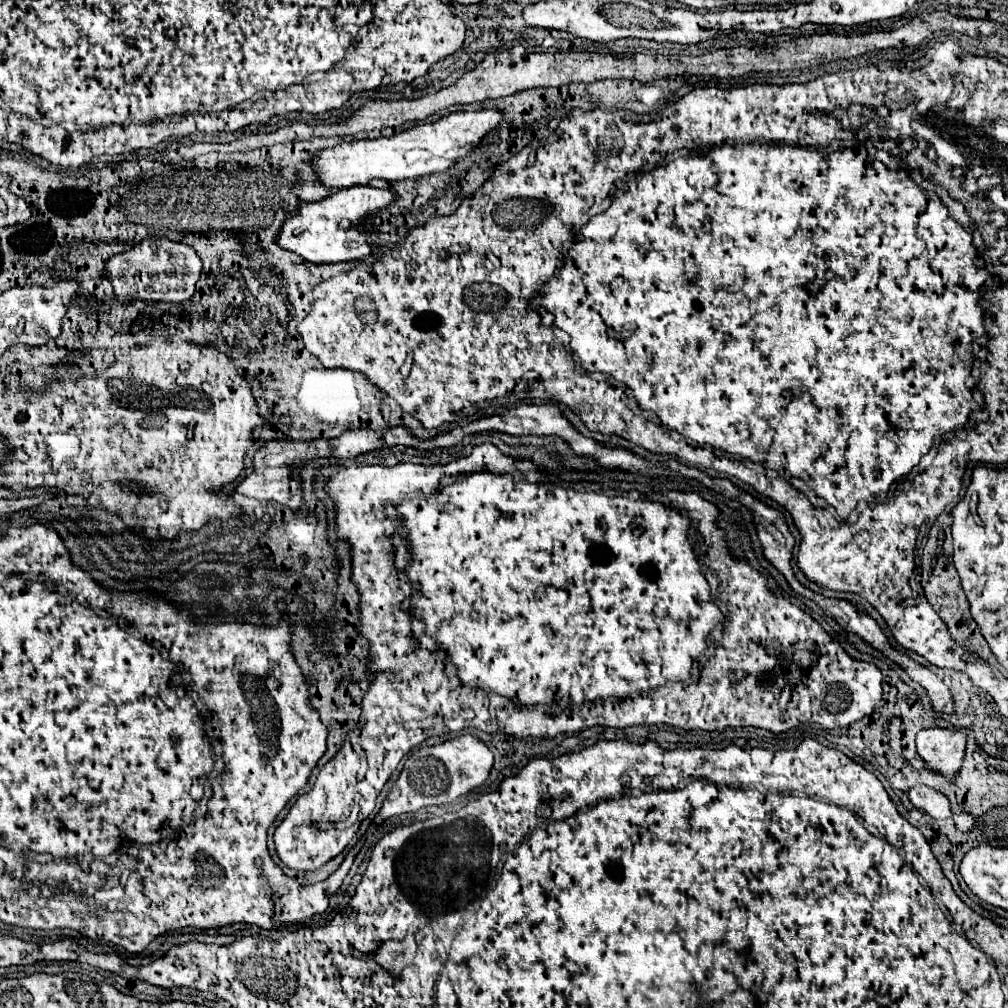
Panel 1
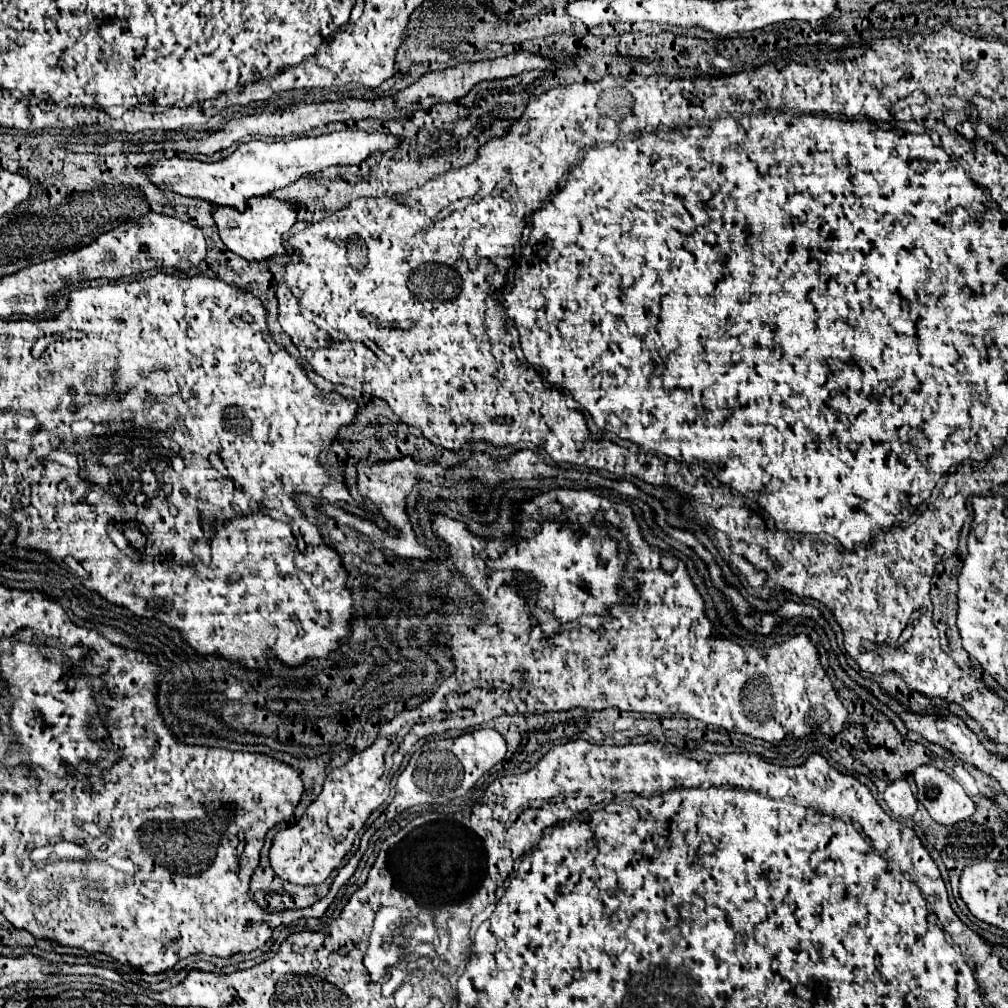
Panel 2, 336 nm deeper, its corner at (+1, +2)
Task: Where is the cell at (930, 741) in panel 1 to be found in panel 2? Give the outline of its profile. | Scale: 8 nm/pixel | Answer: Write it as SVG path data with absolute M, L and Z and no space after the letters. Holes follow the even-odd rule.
M920 766L914 772L918 800L924 804L932 820L944 826L962 822L974 814L974 802L962 786L936 766Z

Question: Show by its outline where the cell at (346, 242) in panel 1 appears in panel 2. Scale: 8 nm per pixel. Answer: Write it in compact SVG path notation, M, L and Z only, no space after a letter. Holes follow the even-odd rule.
M260 196L260 198L252 198L252 202L248 202L244 212L236 212L232 208L224 208L218 206L212 212L212 218L218 226L218 234L222 238L222 242L226 244L226 248L250 262L260 262L266 260L270 256L284 256L286 250L282 246L280 236L292 228L292 224L296 222L296 208L284 200L276 200L270 196Z

